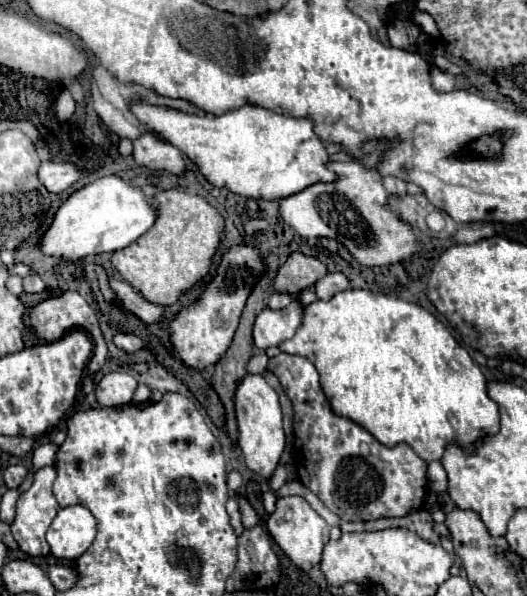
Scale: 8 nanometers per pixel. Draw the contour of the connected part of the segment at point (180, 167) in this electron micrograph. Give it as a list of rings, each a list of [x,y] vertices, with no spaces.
[[[146,133],[134,141],[132,155],[138,165],[144,165],[148,169],[166,169],[178,177],[184,177],[186,173],[186,165],[180,149],[168,141],[154,137],[152,133]]]

